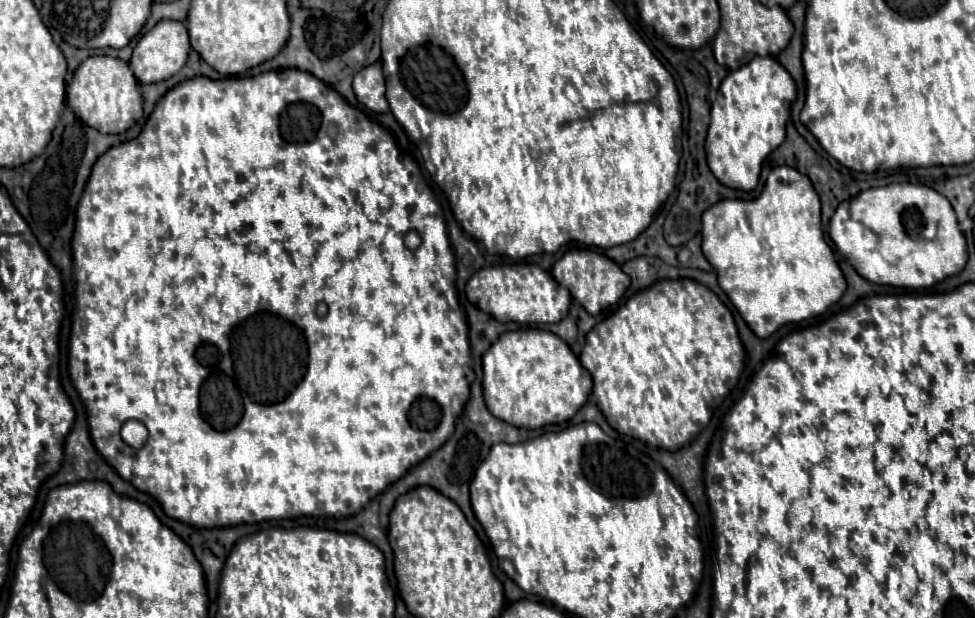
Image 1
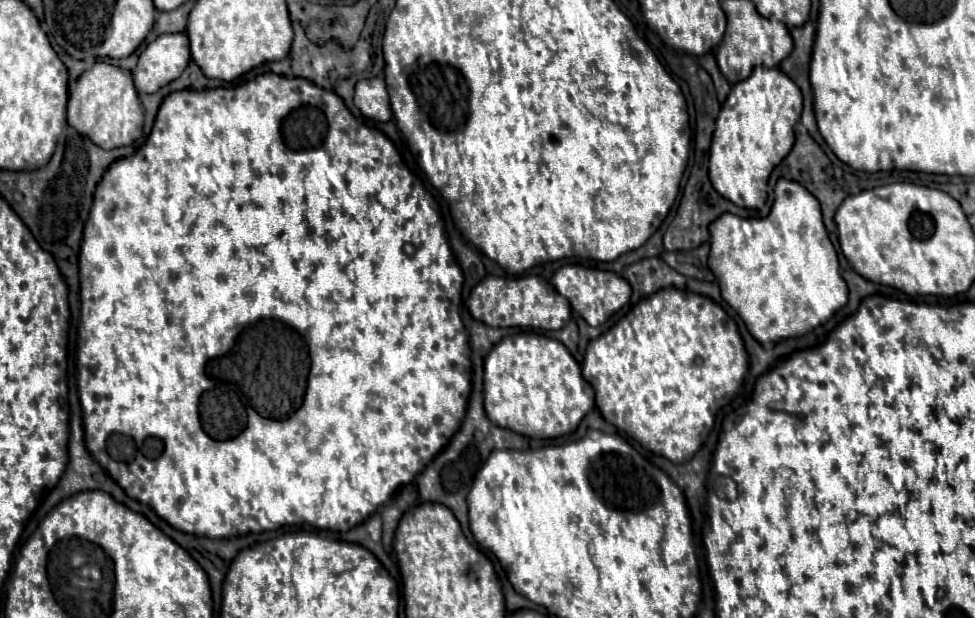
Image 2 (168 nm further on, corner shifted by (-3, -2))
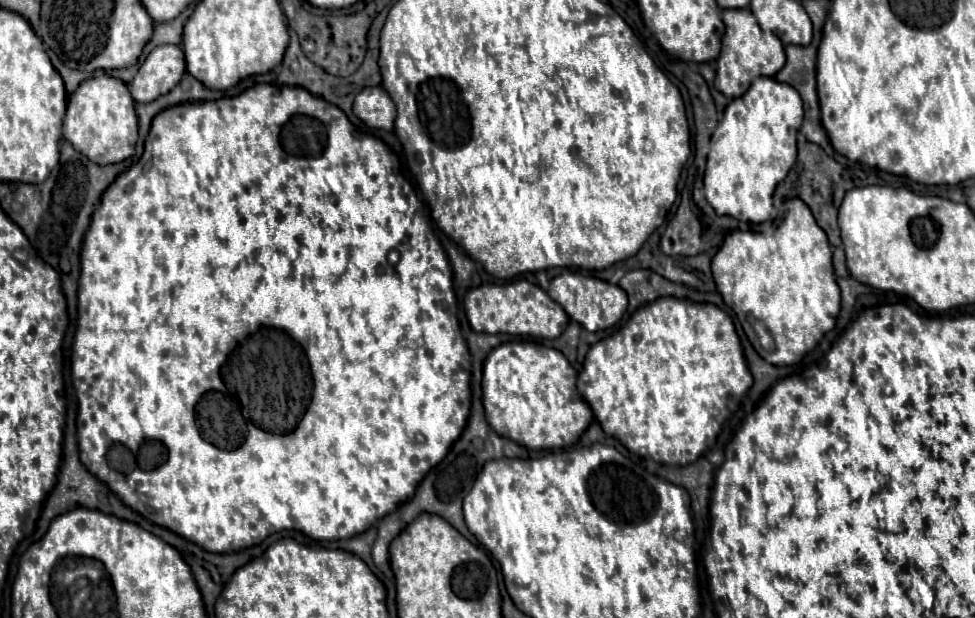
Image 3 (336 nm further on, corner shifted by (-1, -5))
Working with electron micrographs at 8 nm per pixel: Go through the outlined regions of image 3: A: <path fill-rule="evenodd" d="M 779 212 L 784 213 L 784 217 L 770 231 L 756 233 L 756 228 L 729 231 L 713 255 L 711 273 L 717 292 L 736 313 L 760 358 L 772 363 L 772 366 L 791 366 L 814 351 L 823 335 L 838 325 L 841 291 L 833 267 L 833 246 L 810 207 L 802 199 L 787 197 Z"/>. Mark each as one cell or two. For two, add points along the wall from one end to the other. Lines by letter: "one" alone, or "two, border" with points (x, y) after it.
A: one

